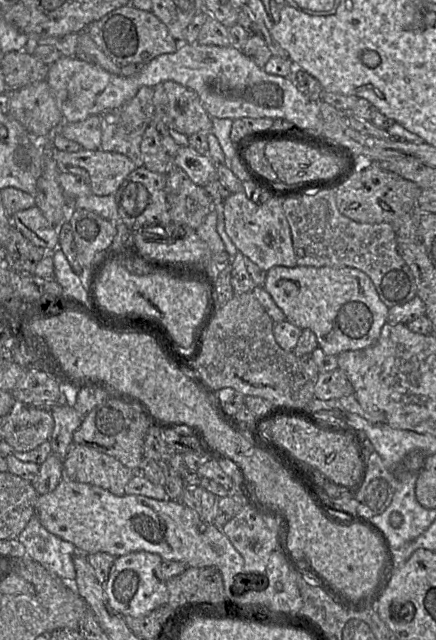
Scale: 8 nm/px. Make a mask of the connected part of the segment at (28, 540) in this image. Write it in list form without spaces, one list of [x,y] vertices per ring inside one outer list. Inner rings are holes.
[[[33,516],[17,538],[25,547],[25,556],[55,573],[65,584],[73,583],[76,572],[73,558],[80,551],[43,527]]]

